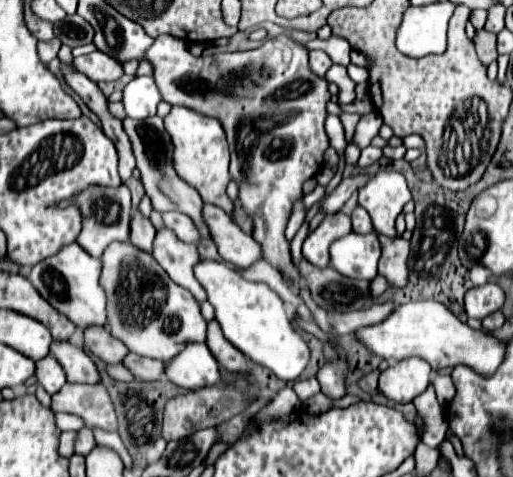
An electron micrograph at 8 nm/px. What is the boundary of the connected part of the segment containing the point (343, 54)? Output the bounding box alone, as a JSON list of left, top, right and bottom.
[304,37,352,67]

